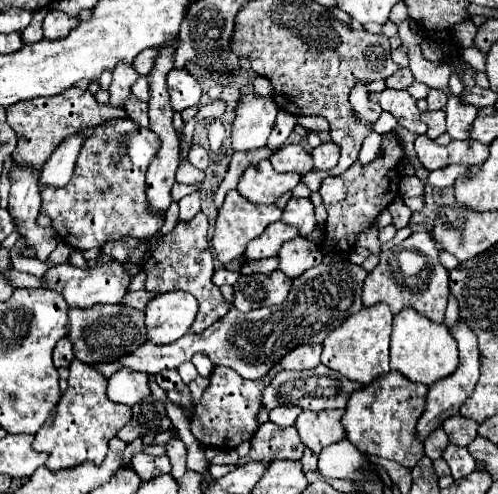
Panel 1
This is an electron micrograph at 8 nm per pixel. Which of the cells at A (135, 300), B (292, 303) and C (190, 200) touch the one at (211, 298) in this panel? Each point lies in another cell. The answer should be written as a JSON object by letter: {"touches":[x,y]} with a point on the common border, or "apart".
{"A":{"touches":[148,292]},"B":{"touches":[211,324]},"C":{"touches":[191,218]}}

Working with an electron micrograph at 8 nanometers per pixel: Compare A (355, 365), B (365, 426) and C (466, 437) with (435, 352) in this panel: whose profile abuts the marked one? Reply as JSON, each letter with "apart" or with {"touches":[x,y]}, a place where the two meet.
{"A":{"touches":[389,341]},"B":{"touches":[408,378]},"C":"apart"}

